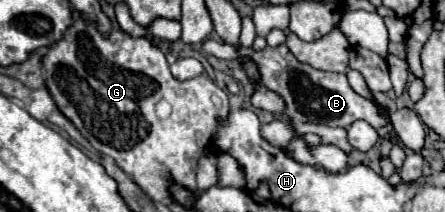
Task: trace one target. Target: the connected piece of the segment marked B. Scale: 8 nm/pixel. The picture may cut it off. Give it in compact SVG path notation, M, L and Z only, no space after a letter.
M278 45L278 47L266 47L262 51L256 49L248 49L246 53L258 67L260 79L262 83L280 93L286 101L286 109L288 115L294 117L300 123L324 123L330 127L348 127L352 125L352 121L356 119L364 119L366 123L370 123L374 129L386 127L390 123L390 119L382 113L390 113L390 109L386 105L380 105L372 99L366 99L362 95L358 95L344 73L330 73L330 71L320 71L320 69L312 69L310 65L304 65L300 61L296 61L296 57L290 53L290 49L286 45Z

